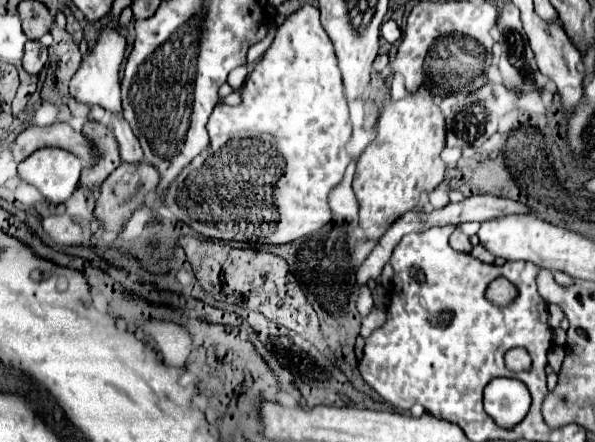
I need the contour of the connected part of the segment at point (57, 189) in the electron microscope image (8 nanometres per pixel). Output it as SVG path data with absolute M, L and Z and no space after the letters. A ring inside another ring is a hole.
M43 147L19 163L19 177L35 185L49 201L65 203L79 185L81 159L65 149Z

